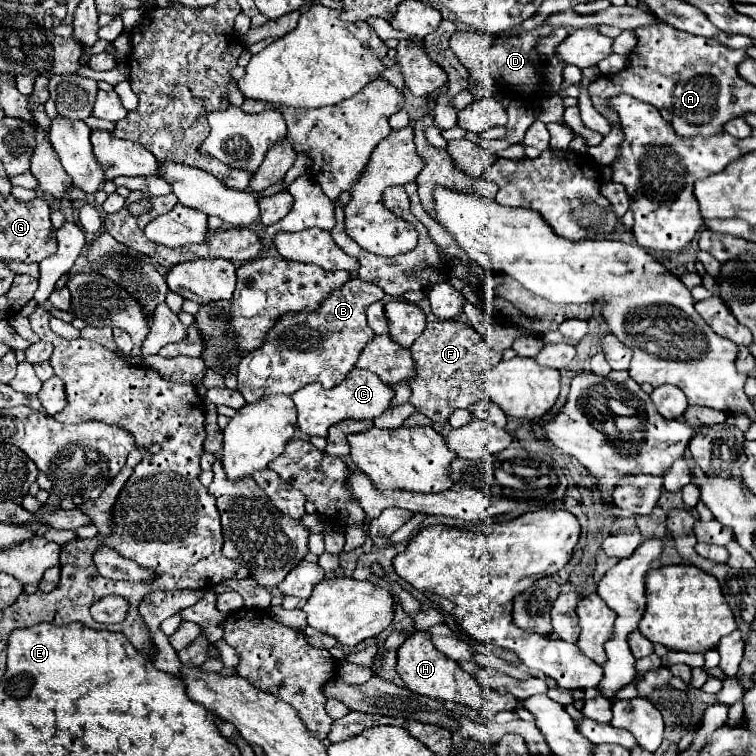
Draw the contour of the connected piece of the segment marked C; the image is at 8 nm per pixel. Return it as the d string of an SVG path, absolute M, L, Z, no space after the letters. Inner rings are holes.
M354 369L354 373L350 373L346 377L346 381L342 381L340 385L336 385L332 389L324 389L318 383L310 383L310 385L298 389L292 395L292 401L298 411L300 431L310 437L312 435L328 437L328 427L342 419L376 419L378 415L382 415L388 409L392 397L394 397L394 391L388 385L384 385L372 371Z

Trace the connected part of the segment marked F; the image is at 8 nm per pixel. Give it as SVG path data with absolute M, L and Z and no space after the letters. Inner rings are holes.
M462 321L428 323L426 331L412 343L410 351L418 365L418 375L410 381L410 403L418 413L424 413L428 419L440 425L446 425L452 411L468 409L472 403L486 397L482 373L502 359L502 355L490 349L490 345L474 327Z

